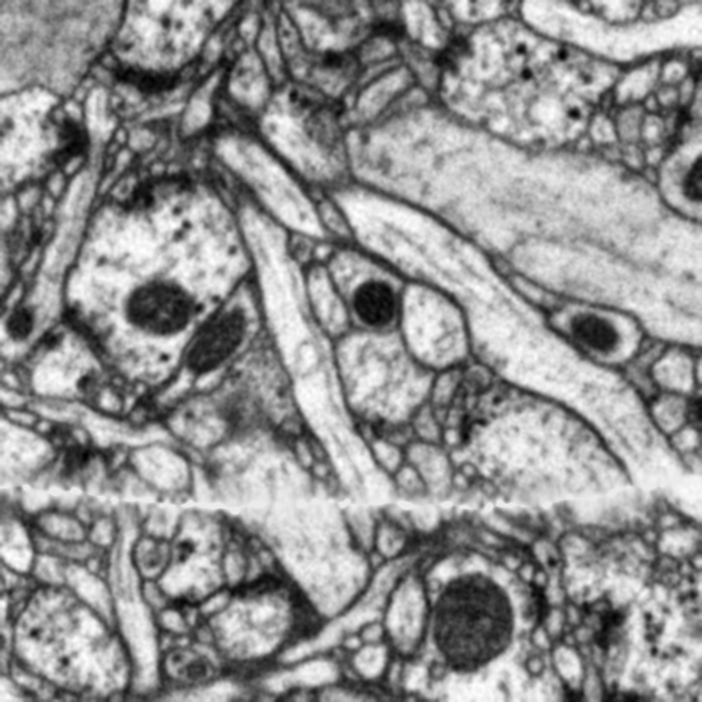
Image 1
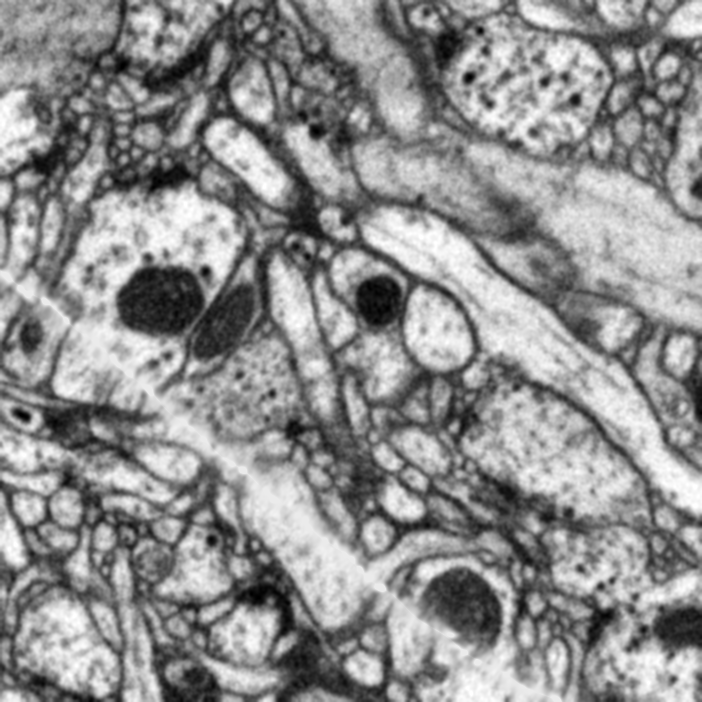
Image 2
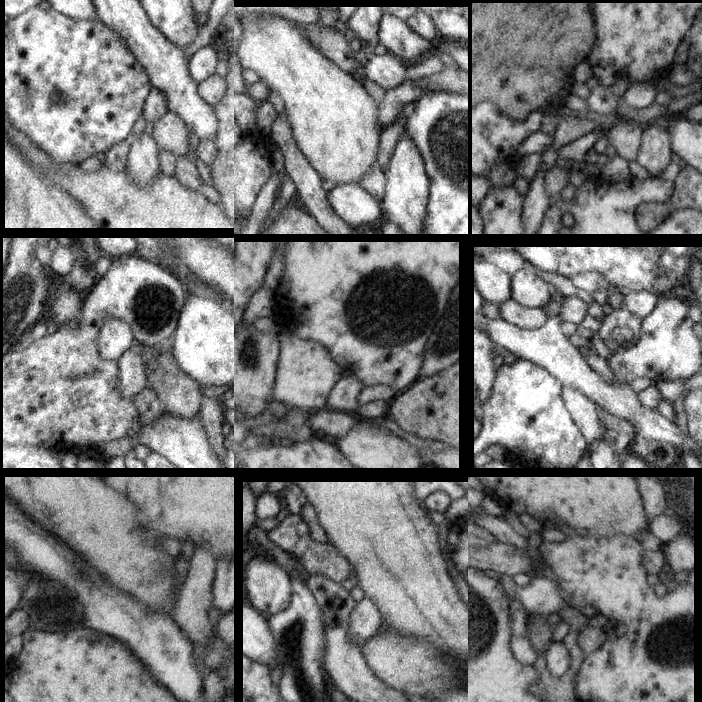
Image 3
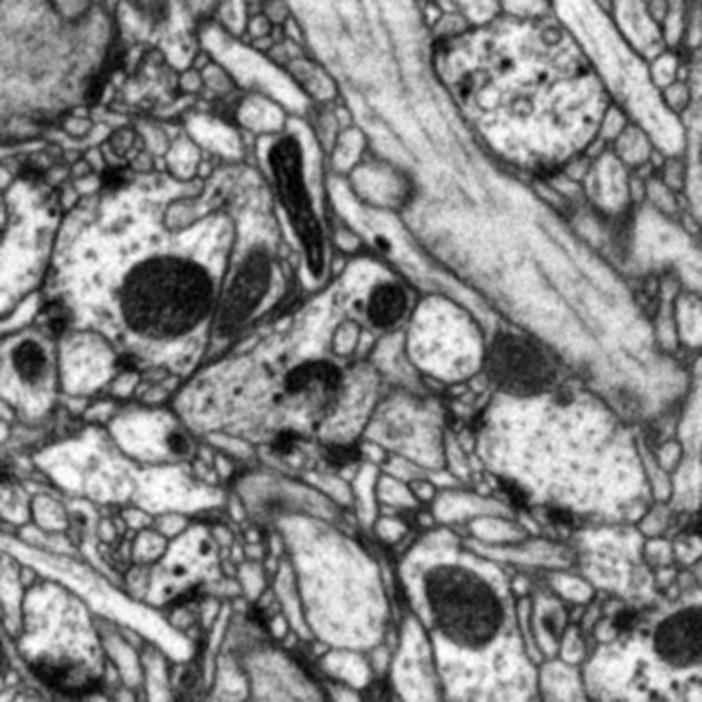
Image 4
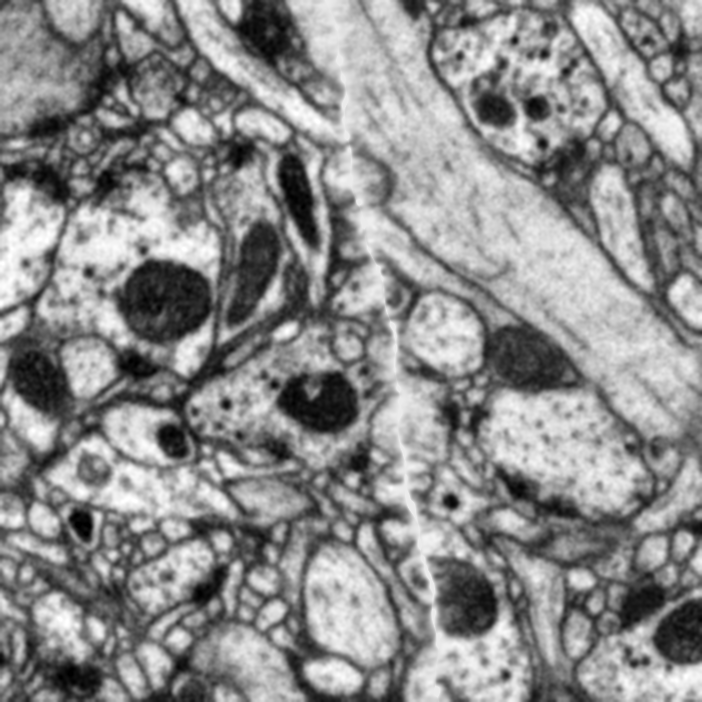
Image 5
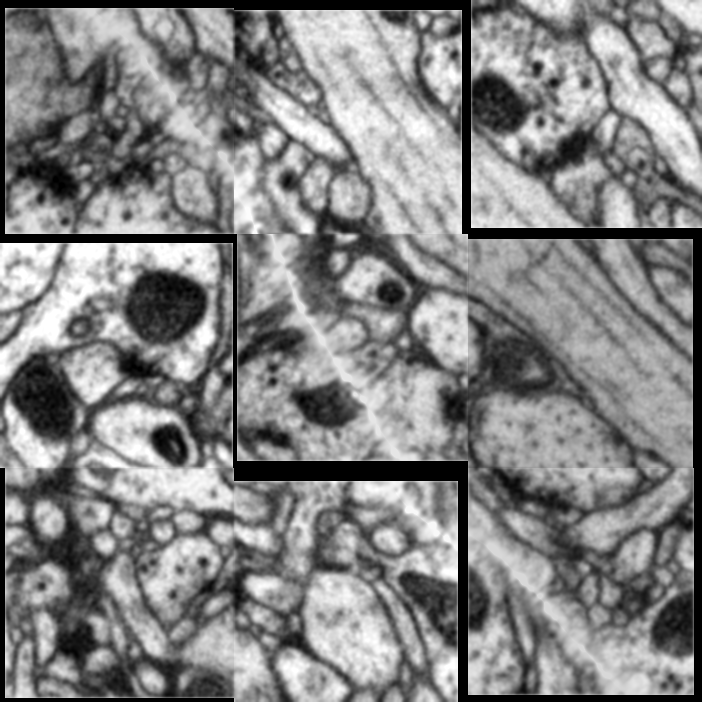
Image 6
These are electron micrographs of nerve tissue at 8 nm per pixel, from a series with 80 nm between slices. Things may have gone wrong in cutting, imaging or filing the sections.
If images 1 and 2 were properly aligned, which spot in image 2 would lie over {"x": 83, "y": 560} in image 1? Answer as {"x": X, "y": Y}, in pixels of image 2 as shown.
{"x": 83, "y": 564}

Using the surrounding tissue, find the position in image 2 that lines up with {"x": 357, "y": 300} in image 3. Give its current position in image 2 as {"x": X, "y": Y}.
{"x": 127, "y": 289}

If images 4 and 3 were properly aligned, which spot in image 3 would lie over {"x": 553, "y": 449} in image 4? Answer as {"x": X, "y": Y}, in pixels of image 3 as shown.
{"x": 90, "y": 691}

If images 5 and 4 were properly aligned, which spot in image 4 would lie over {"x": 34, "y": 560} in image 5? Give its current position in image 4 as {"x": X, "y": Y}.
{"x": 33, "y": 554}

